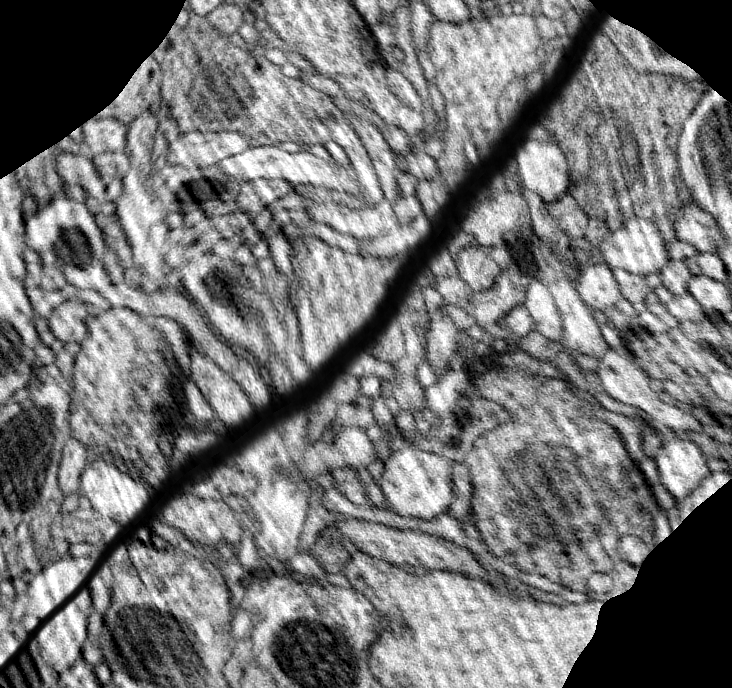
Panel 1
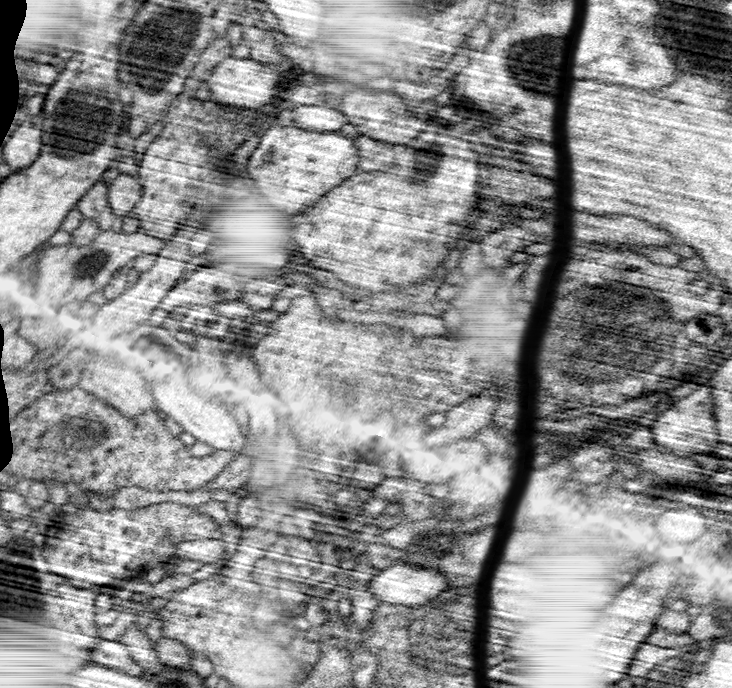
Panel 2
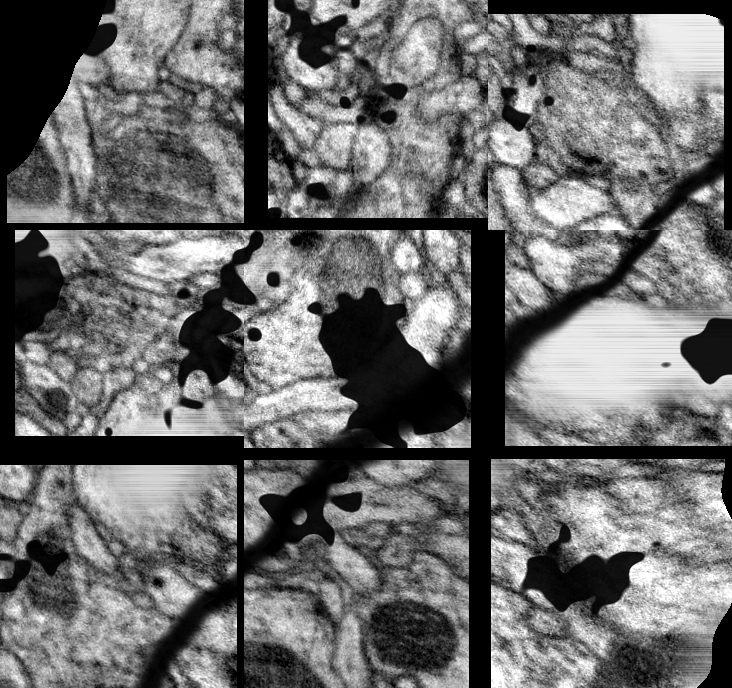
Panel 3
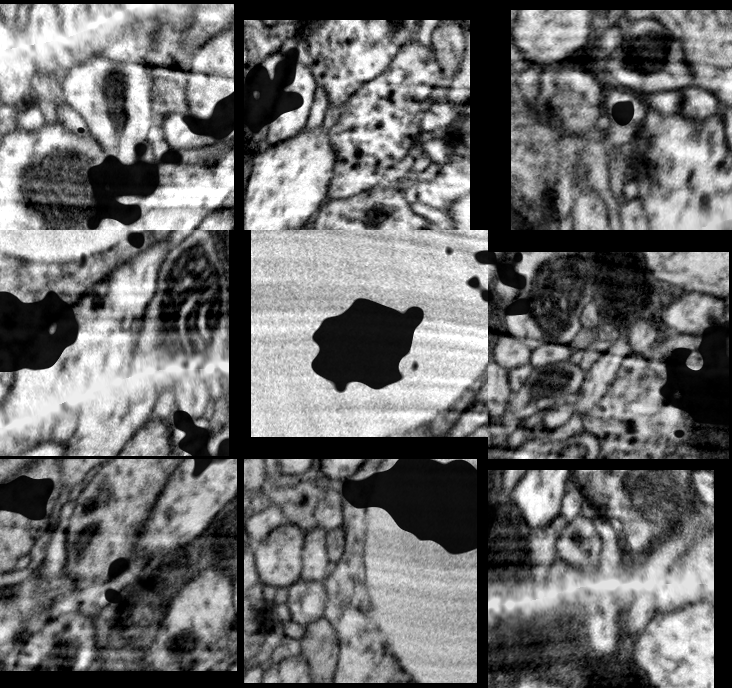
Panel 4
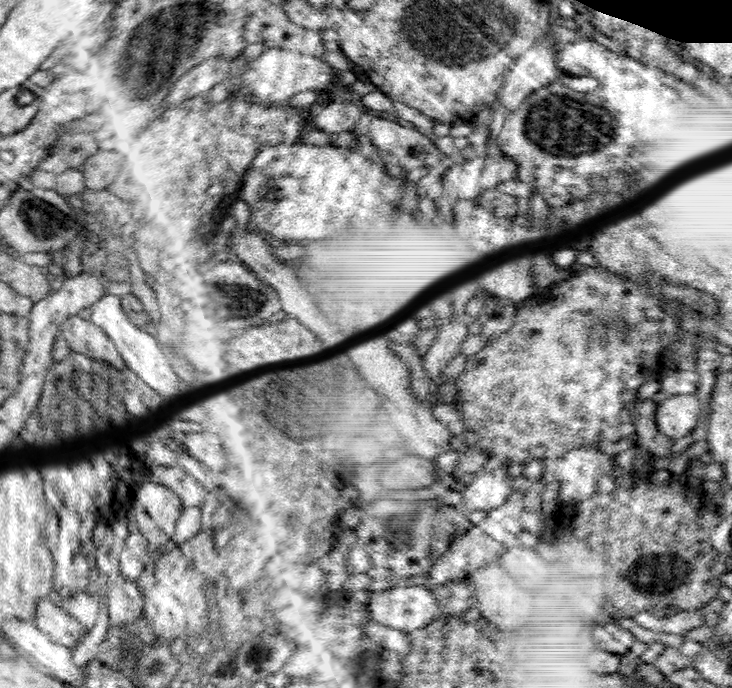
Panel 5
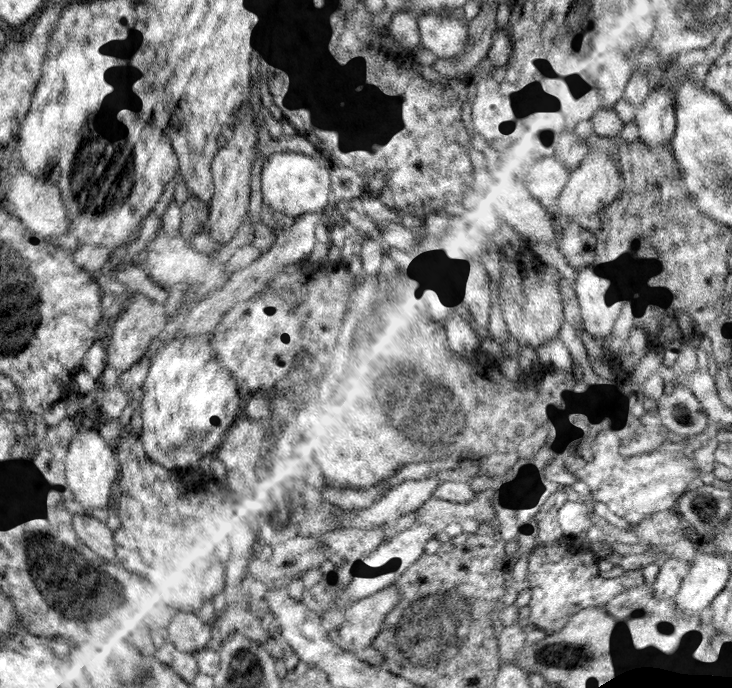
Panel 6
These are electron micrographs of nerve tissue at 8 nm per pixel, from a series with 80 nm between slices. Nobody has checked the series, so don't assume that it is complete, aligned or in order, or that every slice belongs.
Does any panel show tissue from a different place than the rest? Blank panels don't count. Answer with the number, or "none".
4

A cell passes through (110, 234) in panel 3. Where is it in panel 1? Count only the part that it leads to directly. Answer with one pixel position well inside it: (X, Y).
(200, 150)

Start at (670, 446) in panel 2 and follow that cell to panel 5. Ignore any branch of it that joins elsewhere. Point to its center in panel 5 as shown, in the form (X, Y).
(676, 416)

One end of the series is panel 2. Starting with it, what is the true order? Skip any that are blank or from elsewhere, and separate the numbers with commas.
2, 1, 6, 5, 3

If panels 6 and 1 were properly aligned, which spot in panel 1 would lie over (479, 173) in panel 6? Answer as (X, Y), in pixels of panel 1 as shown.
(552, 348)

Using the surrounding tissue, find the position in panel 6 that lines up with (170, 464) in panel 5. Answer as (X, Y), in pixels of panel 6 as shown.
(540, 516)

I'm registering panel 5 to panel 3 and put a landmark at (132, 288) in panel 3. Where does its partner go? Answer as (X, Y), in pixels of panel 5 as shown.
(96, 276)

